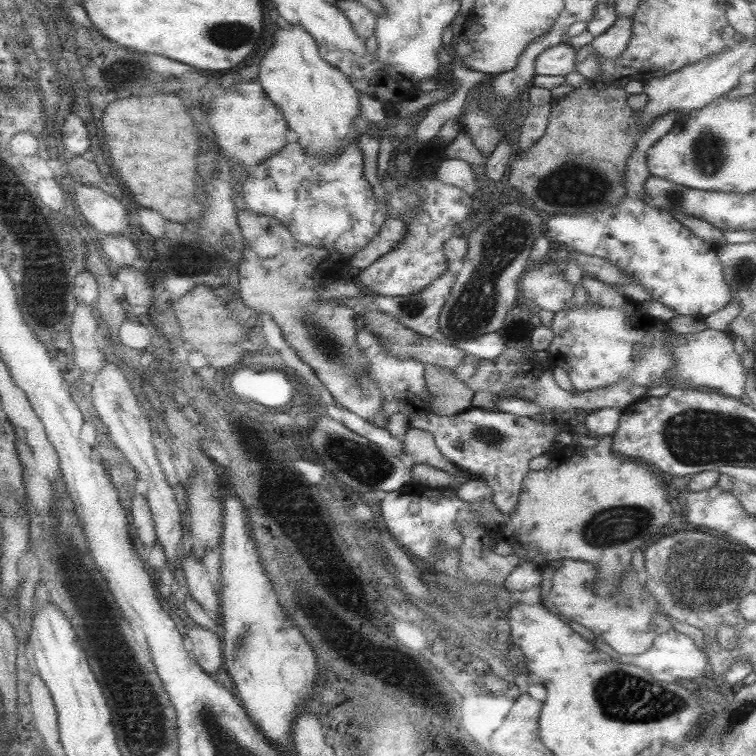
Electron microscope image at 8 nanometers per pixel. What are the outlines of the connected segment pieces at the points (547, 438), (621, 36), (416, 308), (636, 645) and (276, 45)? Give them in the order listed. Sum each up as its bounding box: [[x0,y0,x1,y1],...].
[[408,408,558,515],[575,16,632,60],[362,260,462,336],[539,559,673,656],[255,24,360,161]]

